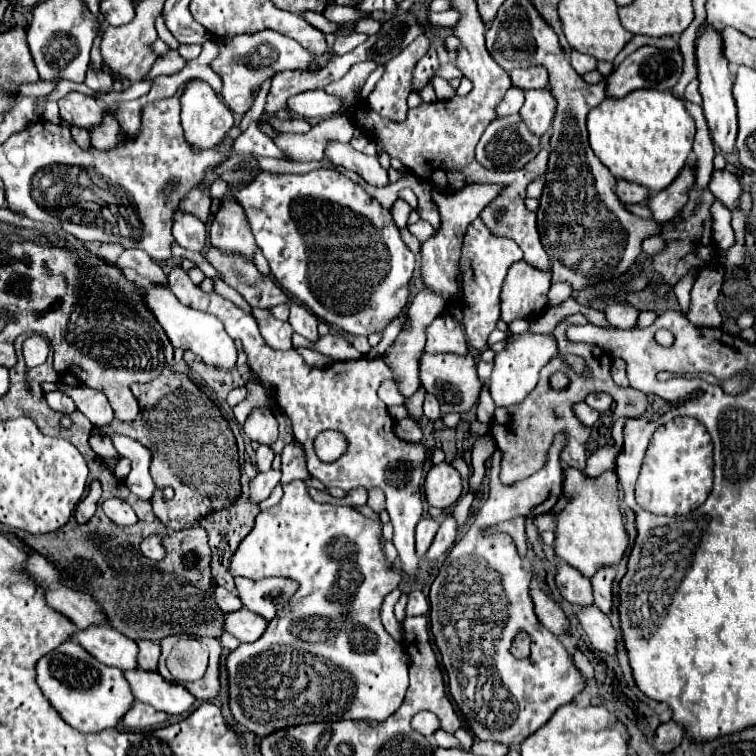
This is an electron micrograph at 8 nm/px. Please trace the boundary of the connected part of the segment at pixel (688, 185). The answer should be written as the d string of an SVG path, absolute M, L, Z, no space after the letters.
M689 160L685 164L685 168L681 170L681 174L671 182L669 188L665 188L649 198L647 206L651 208L653 218L657 222L671 220L683 210L683 206L689 200L689 192L695 186L695 168L697 168L695 160Z

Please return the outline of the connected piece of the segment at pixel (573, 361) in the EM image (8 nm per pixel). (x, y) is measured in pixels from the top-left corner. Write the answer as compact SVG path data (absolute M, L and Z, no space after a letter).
M515 334L513 340L509 340L507 348L495 356L495 368L491 374L491 396L497 406L513 406L519 404L535 386L539 380L541 368L551 360L551 358L563 358L569 368L577 370L583 374L587 370L585 360L575 354L559 354L557 344L553 336L549 334Z

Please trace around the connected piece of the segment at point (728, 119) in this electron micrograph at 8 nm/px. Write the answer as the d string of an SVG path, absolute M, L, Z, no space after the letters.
M709 24L701 26L701 32L697 36L697 80L699 80L699 94L703 98L703 112L705 112L705 120L711 132L711 138L715 140L715 144L725 150L725 152L733 152L735 146L735 138L737 138L737 110L735 110L735 100L731 94L731 86L733 86L733 78L729 72L729 62L723 56L723 46L721 46L721 34L719 30L715 30Z

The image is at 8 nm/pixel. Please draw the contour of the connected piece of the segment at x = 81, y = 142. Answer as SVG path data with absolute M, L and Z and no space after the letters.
M70 127L70 131L73 136L73 139L81 148L87 149L91 146L89 134L85 129Z

